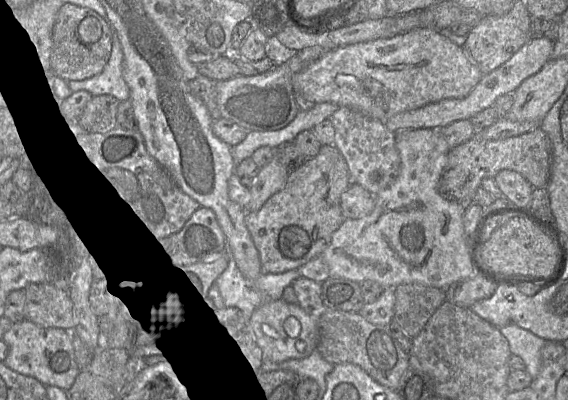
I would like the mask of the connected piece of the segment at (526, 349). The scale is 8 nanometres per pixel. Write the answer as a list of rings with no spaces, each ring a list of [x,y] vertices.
[[[507,325],[499,330],[508,340],[511,353],[524,360],[526,371],[535,379],[540,371],[541,351],[546,340],[517,325]]]

